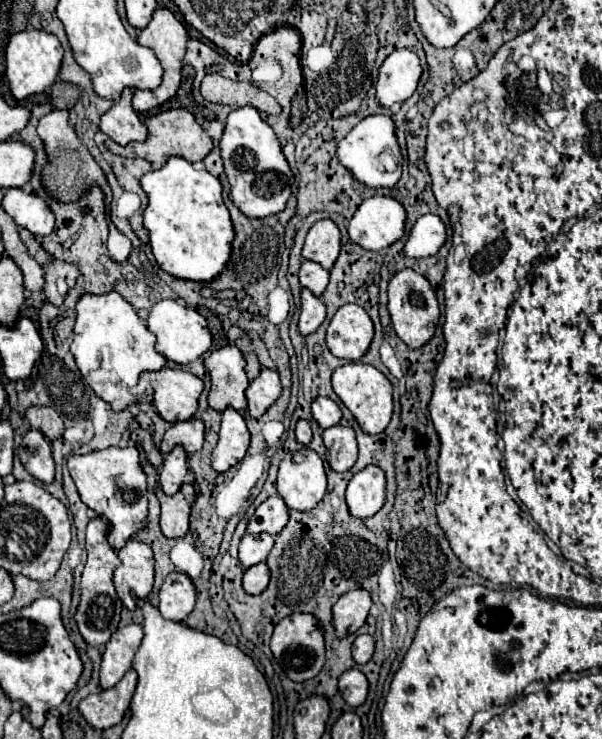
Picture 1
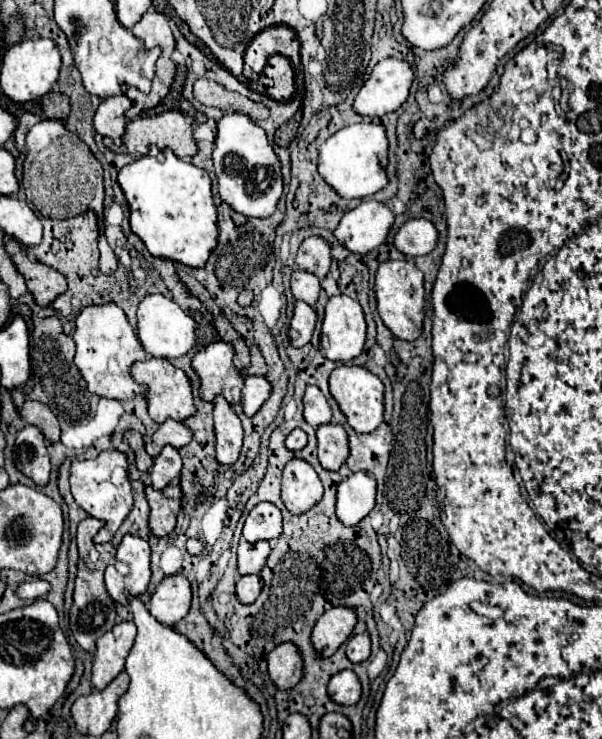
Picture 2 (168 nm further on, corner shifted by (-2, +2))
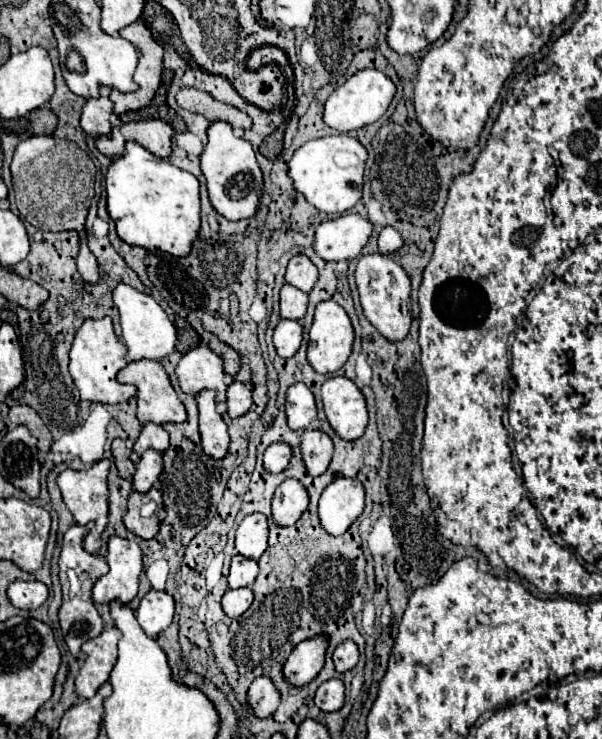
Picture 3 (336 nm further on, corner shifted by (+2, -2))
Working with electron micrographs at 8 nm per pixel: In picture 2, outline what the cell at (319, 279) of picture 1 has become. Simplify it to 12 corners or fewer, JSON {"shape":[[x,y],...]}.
{"shape":[[294,270],[294,300],[310,306],[320,294],[320,278]]}

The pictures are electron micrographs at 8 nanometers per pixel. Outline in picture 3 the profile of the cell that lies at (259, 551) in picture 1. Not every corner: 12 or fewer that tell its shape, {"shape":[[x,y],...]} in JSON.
{"shape":[[236,554],[232,558],[228,586],[252,586],[258,562]]}

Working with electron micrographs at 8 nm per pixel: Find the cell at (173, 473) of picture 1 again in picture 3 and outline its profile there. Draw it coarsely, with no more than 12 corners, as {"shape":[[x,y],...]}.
{"shape":[[146,450],[134,490],[146,494],[162,474],[162,454]]}

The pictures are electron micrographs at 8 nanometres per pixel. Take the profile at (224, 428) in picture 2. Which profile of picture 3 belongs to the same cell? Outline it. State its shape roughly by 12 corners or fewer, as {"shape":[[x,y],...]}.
{"shape":[[200,392],[204,452],[222,460],[230,446],[228,426],[216,410],[214,392]]}

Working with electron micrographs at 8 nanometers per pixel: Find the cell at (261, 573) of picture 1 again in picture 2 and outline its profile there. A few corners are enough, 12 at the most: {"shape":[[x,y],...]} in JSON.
{"shape":[[242,576],[236,582],[236,598],[252,604],[260,596],[262,578]]}

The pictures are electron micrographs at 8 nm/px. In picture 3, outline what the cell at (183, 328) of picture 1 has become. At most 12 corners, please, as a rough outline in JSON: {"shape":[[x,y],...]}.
{"shape":[[114,288],[128,360],[162,360],[176,326],[150,294]]}

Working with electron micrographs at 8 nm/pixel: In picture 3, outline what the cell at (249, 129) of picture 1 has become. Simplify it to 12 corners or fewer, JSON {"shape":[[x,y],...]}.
{"shape":[[212,122],[200,166],[216,212],[258,212],[264,176],[252,144]]}

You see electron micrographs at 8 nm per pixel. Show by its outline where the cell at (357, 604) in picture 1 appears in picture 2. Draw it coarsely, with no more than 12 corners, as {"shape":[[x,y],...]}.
{"shape":[[352,608],[324,612],[310,636],[318,656],[332,656],[356,626]]}

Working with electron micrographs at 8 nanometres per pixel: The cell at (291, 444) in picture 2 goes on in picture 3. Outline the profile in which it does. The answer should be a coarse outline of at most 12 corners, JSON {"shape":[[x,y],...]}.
{"shape":[[274,442],[264,452],[264,468],[282,472],[292,456],[286,442]]}

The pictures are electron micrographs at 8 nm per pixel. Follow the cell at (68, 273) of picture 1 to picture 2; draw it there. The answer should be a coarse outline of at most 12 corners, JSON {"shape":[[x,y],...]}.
{"shape":[[16,240],[4,248],[38,306],[66,290],[66,278],[30,260]]}

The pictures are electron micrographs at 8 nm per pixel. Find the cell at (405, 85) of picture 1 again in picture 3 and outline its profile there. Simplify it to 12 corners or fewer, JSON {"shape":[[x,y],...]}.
{"shape":[[360,70],[328,96],[326,126],[340,132],[376,122],[396,86]]}

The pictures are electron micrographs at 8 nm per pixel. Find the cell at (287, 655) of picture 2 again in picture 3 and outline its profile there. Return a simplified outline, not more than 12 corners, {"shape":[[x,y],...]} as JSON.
{"shape":[[258,676],[248,690],[248,704],[260,718],[276,712],[278,688]]}

